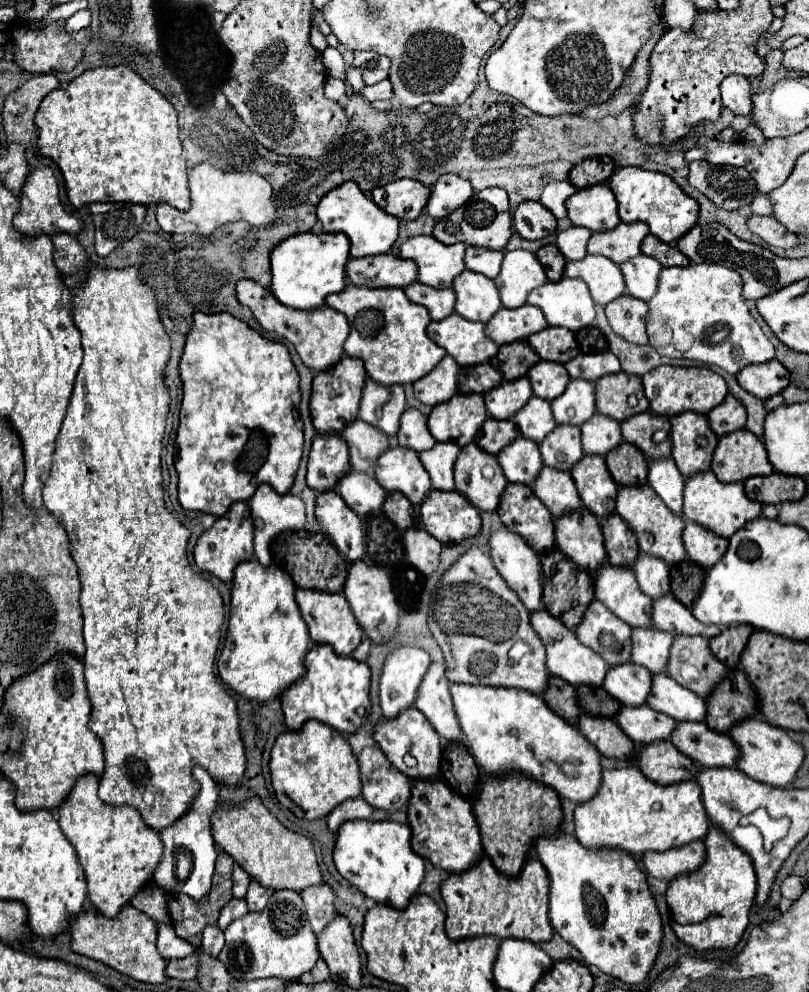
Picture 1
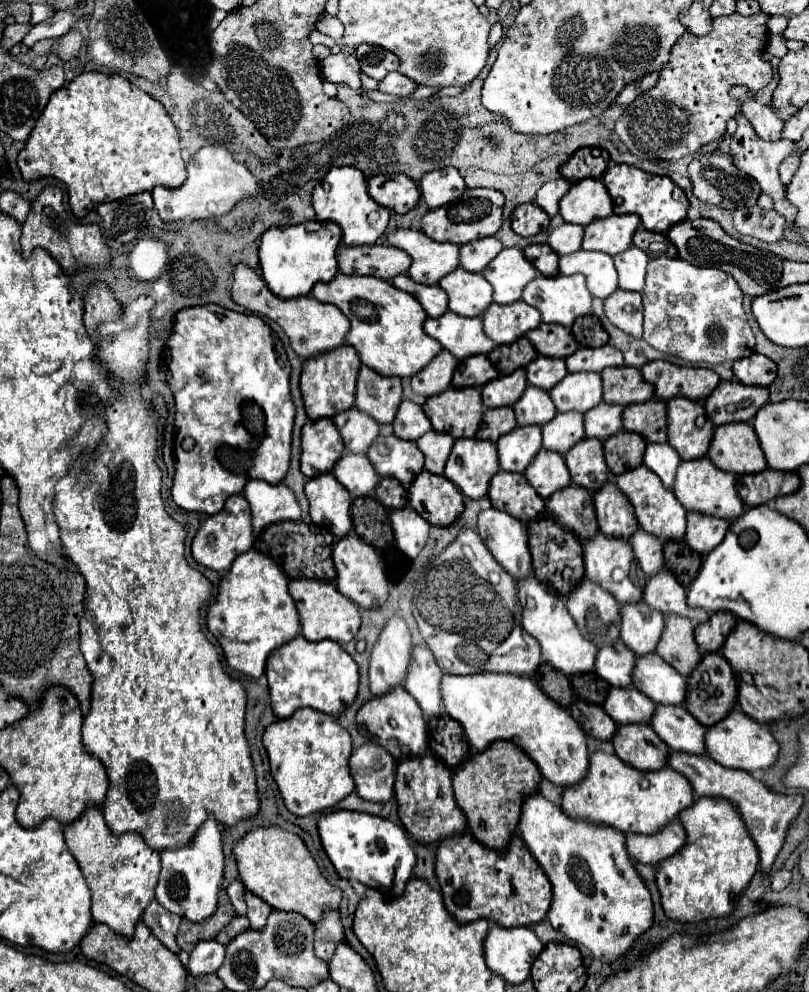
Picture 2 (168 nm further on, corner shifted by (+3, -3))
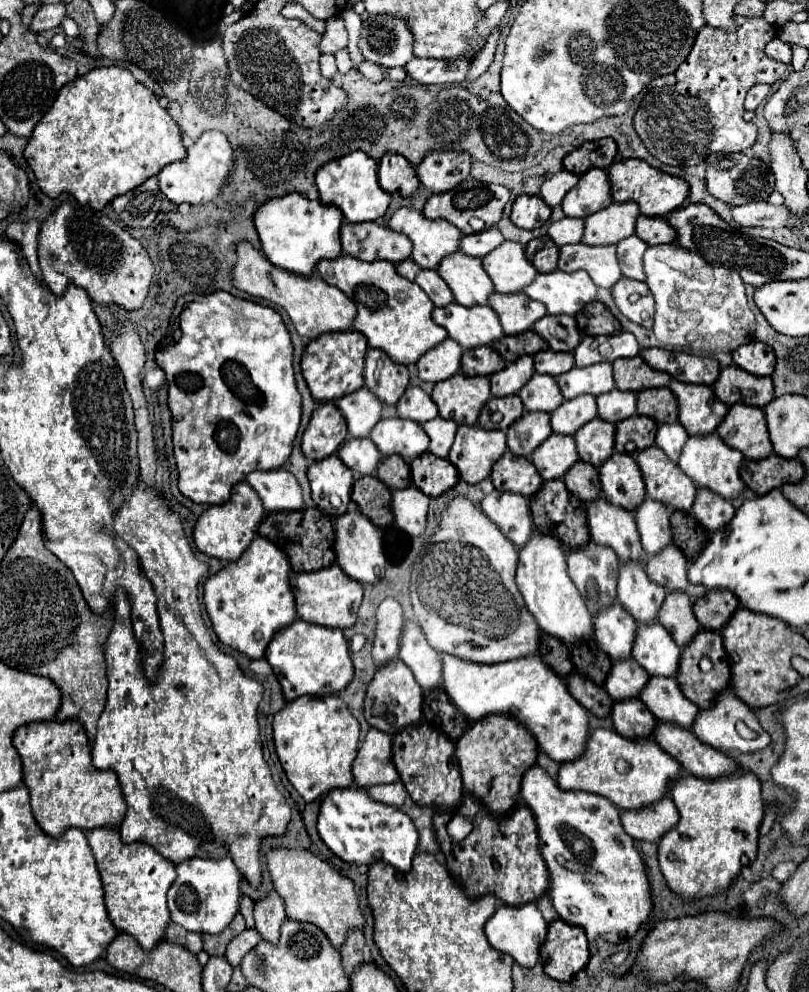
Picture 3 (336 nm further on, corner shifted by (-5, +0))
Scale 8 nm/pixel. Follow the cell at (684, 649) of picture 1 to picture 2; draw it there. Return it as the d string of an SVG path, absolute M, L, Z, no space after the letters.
M667 614L665 618L667 618L665 628L655 652L685 676L701 660L699 646L695 644L695 638L693 638L695 626L689 618L683 618L677 614Z

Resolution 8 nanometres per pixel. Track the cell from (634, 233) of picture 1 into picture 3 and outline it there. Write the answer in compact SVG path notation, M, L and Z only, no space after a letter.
M611 203L603 211L585 217L583 243L615 245L635 233L635 221L641 215L637 203Z

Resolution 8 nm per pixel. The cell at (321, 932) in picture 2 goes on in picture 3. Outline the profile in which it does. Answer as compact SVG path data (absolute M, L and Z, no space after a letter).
M347 931L345 943L339 947L341 963L343 963L343 969L347 975L351 975L351 971L359 963L363 963L363 945L365 945L365 939L363 939L361 931Z

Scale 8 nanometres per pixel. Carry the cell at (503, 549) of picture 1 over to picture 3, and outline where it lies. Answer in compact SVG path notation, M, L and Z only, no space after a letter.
M493 491L481 501L483 513L507 535L517 549L521 549L533 535L533 519L529 499L515 493Z

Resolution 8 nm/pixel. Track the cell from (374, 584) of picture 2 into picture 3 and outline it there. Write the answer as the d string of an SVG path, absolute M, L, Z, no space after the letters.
M349 509L345 515L335 519L335 555L337 565L355 581L359 583L377 583L377 571L385 571L385 553L381 543L381 531L361 515L359 509Z

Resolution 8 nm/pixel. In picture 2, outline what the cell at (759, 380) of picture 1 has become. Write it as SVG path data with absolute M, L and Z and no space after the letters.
M753 352L747 358L737 358L733 362L733 372L739 382L749 386L769 386L777 376L777 366L763 354Z

